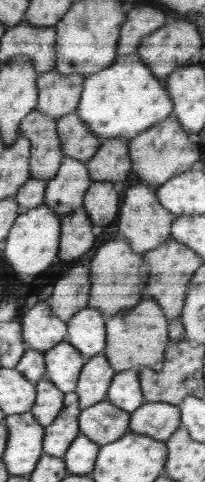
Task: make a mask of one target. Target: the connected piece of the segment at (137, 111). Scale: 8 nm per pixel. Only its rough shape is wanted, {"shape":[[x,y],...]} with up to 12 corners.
{"shape":[[137,52],[87,76],[77,114],[101,141],[172,113]]}

